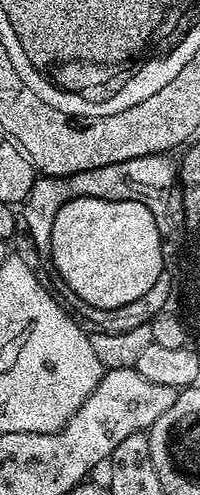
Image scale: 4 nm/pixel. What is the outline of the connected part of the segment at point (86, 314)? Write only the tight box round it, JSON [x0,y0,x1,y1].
[21,170,164,333]

